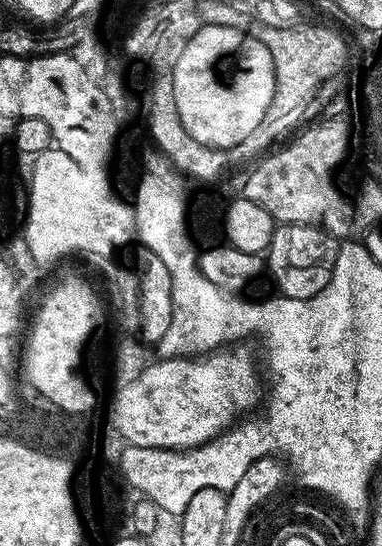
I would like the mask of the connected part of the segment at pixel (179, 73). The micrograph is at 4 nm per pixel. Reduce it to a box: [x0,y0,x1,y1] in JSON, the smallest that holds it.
[170,51,275,148]

